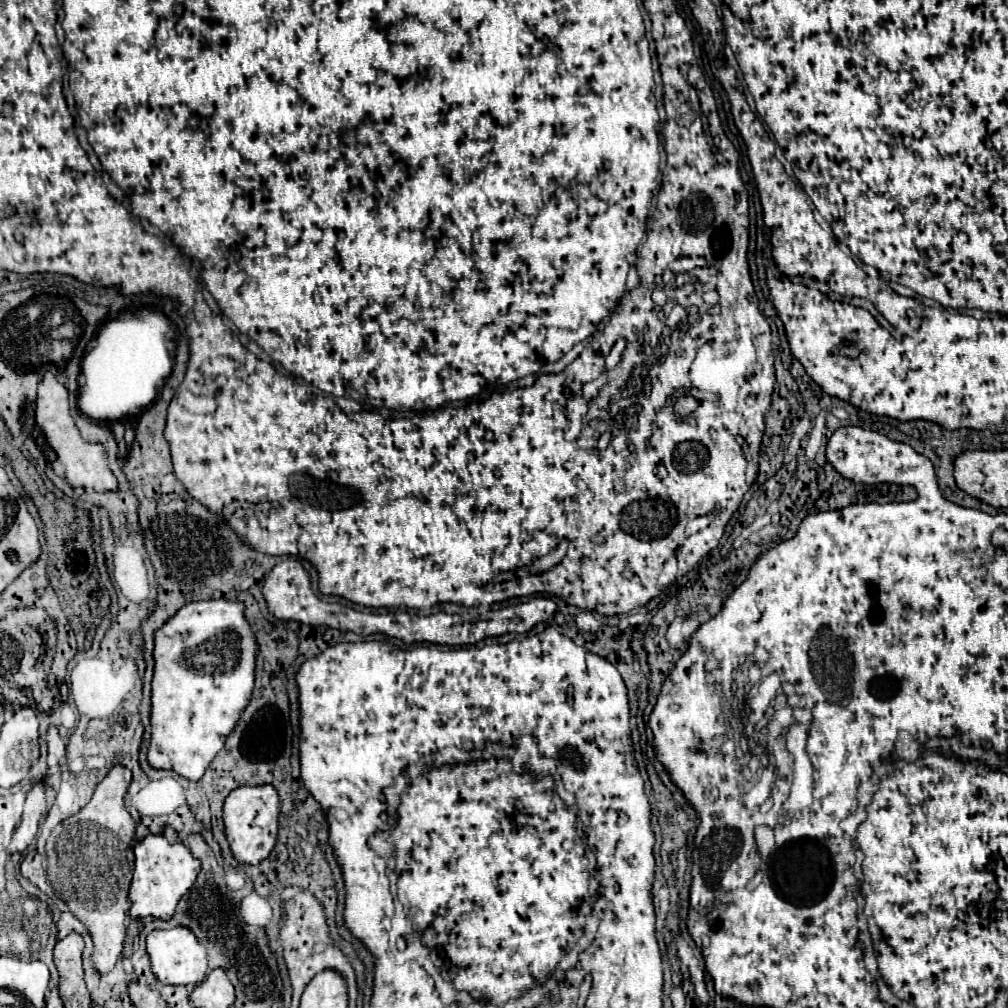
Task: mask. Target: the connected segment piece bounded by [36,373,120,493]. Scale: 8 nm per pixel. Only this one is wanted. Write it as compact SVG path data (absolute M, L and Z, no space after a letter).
M44 373L44 381L38 385L36 423L44 431L50 447L56 451L62 465L66 467L66 479L72 487L84 487L84 489L94 489L94 491L102 491L102 493L120 491L118 479L108 465L108 451L106 451L104 443L92 443L80 435L80 431L72 419L72 413L70 413L68 391L62 383L58 383L54 379L52 373Z

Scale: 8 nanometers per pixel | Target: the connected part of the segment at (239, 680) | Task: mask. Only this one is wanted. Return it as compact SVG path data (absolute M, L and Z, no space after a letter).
M198 601L184 605L154 635L154 679L152 679L152 739L148 763L156 769L172 769L178 775L198 781L204 769L224 747L228 735L240 723L252 687L256 683L256 637L244 615L242 601Z

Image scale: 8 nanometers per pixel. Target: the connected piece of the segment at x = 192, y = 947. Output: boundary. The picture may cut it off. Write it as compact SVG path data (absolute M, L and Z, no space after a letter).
M172 927L172 929L154 929L146 937L146 947L152 963L154 975L162 983L170 985L194 985L206 979L208 975L208 951L200 943L200 939L194 935L188 927Z

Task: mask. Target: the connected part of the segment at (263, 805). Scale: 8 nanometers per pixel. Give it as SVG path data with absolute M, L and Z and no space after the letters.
M244 785L234 789L224 801L224 827L230 849L240 863L256 865L264 861L278 841L278 817L280 817L280 797L272 785Z

